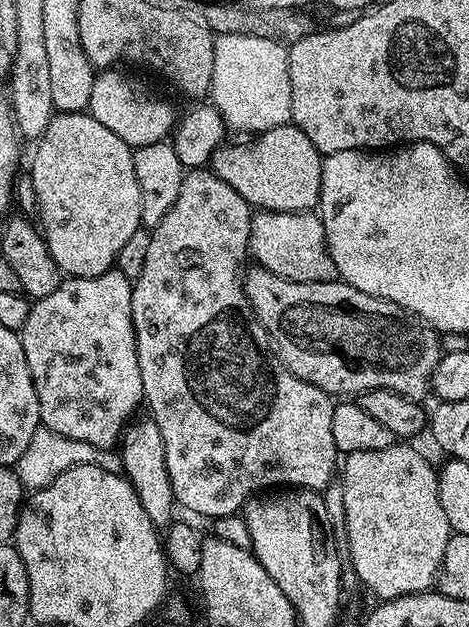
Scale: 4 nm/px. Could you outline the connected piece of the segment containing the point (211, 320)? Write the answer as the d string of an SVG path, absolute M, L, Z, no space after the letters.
M210 168L190 170L177 191L177 203L150 230L145 267L131 286L143 399L151 408L150 420L161 431L173 495L182 508L208 519L236 516L260 491L276 487L323 491L337 473L332 394L297 379L274 360L263 362L251 330L239 260L249 253L252 216L251 205Z

